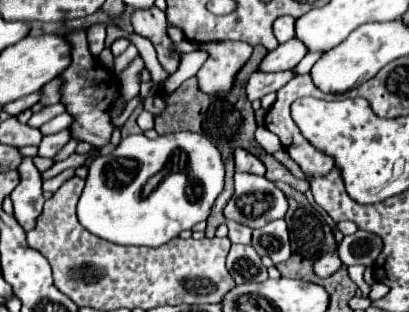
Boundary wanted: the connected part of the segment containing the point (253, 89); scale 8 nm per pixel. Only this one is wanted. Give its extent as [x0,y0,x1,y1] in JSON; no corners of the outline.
[246,71,294,103]

